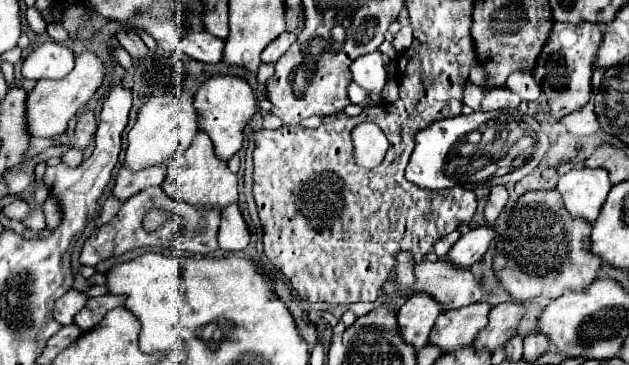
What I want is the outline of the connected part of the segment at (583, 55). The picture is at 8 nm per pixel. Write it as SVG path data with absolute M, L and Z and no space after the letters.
M554 22L554 30L550 30L550 38L546 46L542 46L542 54L538 56L538 66L534 66L532 76L542 86L548 104L548 114L554 118L564 118L580 108L584 108L592 96L592 60L602 42L602 28L598 24L582 22L578 26L566 22Z

